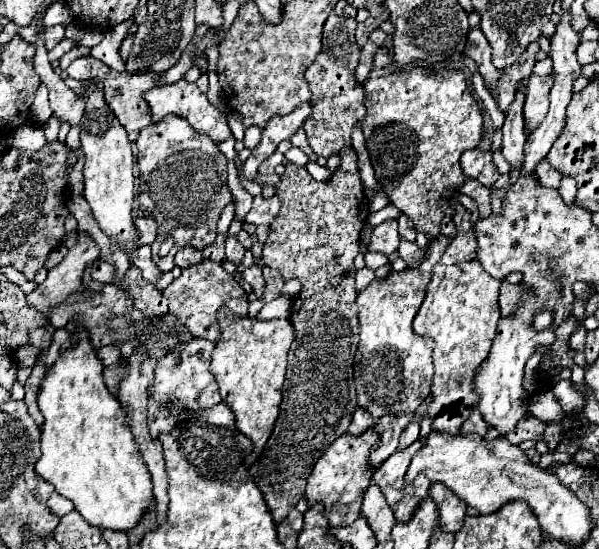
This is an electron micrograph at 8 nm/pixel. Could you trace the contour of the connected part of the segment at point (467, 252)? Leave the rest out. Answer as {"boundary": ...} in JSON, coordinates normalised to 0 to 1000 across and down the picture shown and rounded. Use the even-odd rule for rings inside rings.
{"boundary":[[[756,370],[756,406],[763,413],[763,428],[746,446],[740,468],[723,486],[723,508],[710,526],[710,545],[703,552],[699,570],[689,585],[689,603],[696,610],[723,614],[723,734],[716,738],[716,760],[723,763],[726,785],[766,789],[766,778],[783,760],[783,749],[796,741],[796,719],[790,709],[790,679],[796,661],[803,661],[820,636],[830,585],[836,581],[830,541],[833,541],[833,508],[823,508],[806,494],[796,472],[796,439],[790,428],[786,388],[770,373]]]}

